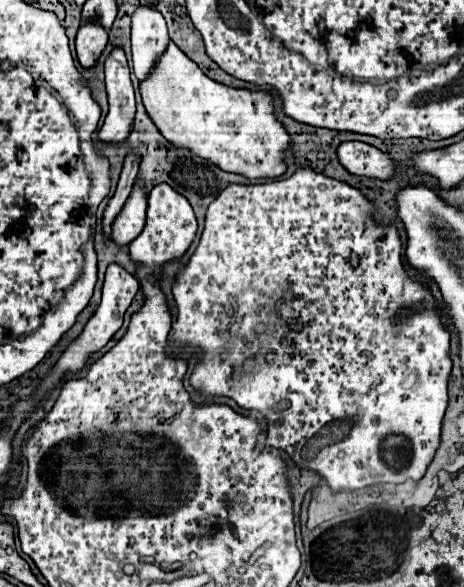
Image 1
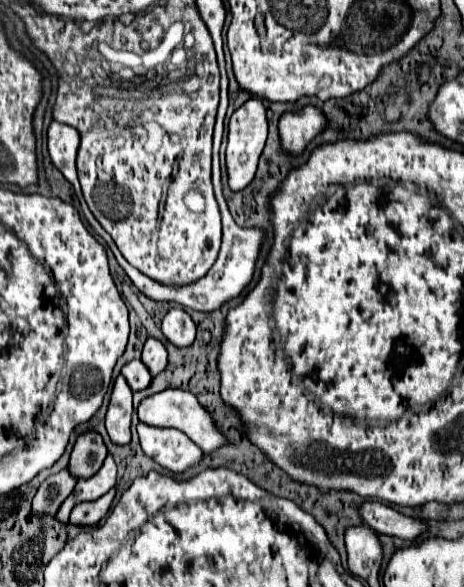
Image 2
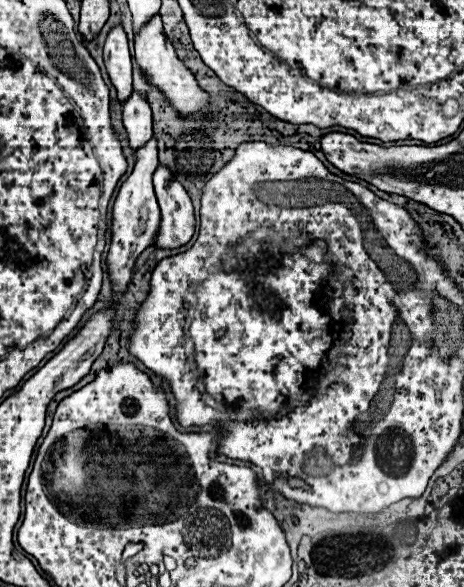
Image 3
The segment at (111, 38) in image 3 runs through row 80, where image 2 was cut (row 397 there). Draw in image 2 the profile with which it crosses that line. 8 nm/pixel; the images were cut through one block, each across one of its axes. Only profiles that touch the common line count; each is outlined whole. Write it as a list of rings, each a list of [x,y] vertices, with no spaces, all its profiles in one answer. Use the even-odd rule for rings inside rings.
[[[118,376],[106,412],[106,430],[114,444],[124,446],[130,442],[130,422],[132,422],[132,390],[128,382],[122,376]]]

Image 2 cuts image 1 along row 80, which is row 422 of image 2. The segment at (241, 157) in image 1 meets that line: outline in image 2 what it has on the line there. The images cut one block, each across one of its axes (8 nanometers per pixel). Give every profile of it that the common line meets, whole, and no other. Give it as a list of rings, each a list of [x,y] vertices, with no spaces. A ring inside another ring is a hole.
[[[168,388],[164,392],[158,392],[158,394],[142,400],[140,406],[138,406],[138,418],[140,418],[140,422],[144,422],[148,426],[182,430],[206,454],[218,450],[220,446],[226,446],[226,436],[222,434],[222,430],[218,430],[218,426],[214,426],[214,418],[210,418],[210,412],[198,402],[198,398],[194,398],[194,394],[190,394],[186,390]]]

